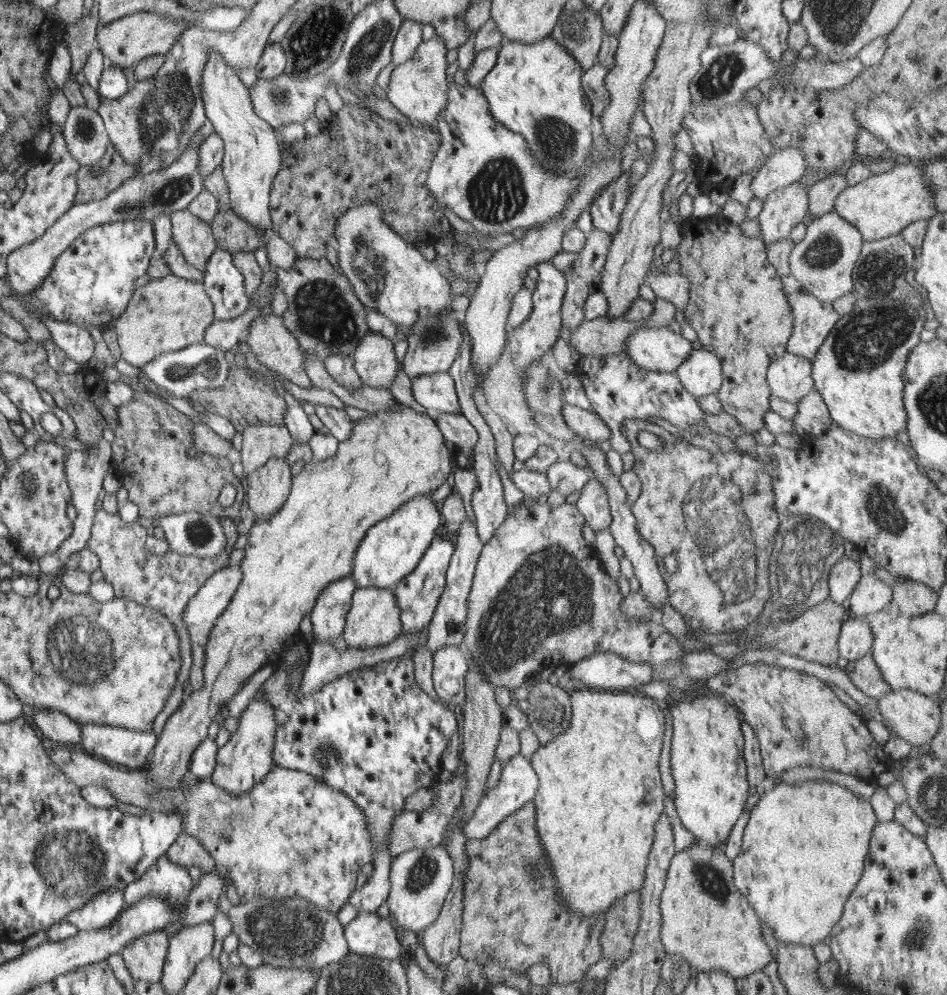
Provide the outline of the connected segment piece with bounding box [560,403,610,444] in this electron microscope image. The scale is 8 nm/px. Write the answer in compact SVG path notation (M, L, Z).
M568 403L561 405L561 417L565 425L575 432L577 437L595 441L601 444L607 442L609 429L591 410L581 409Z

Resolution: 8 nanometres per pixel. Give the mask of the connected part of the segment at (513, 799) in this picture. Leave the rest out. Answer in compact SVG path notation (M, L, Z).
M517 752L502 765L498 784L490 788L475 807L474 815L462 826L466 842L471 839L482 839L491 832L492 828L507 815L515 812L527 802L534 799L538 787L538 778L528 761L521 753Z

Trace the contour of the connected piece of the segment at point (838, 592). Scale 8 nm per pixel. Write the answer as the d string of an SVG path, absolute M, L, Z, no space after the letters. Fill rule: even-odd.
M844 555L833 564L828 572L828 598L837 604L846 604L853 587L860 579L862 564Z

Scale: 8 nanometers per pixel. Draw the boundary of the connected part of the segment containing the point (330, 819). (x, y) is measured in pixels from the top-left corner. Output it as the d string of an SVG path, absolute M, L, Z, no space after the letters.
M51 745L51 760L55 760L55 768L59 768L58 771L76 785L100 785L114 792L120 802L139 806L146 812L170 812L174 808L181 808L182 832L193 836L208 851L214 863L227 870L240 903L253 899L285 900L301 897L336 914L342 906L349 903L350 896L355 891L355 877L360 866L372 860L371 838L366 829L366 816L362 808L346 793L332 789L306 772L273 766L273 770L262 778L262 782L257 783L249 792L231 796L209 776L198 778L189 774L183 776L177 787L159 790L143 769L128 771L82 750L69 751L58 745Z

